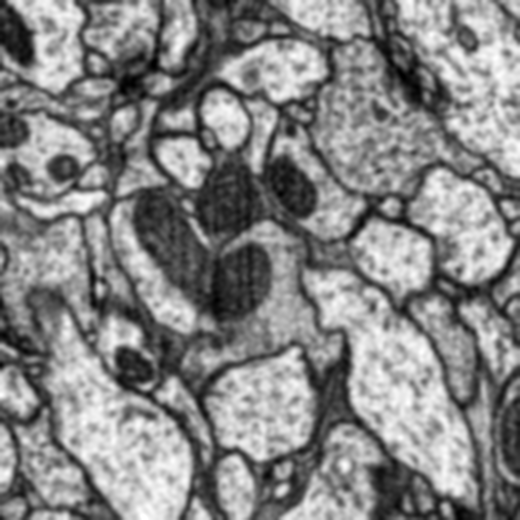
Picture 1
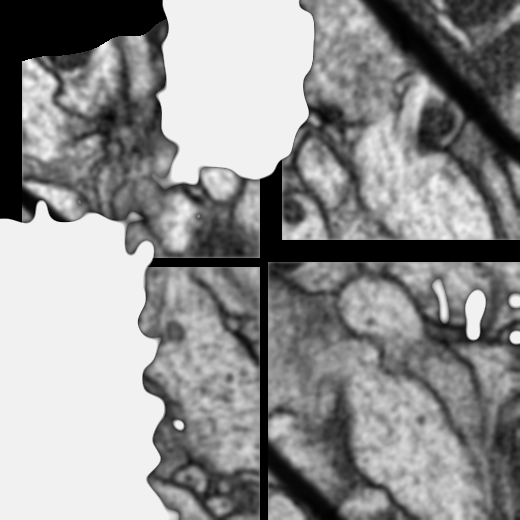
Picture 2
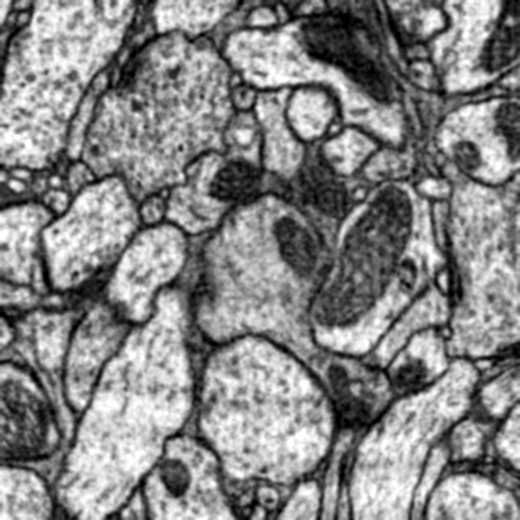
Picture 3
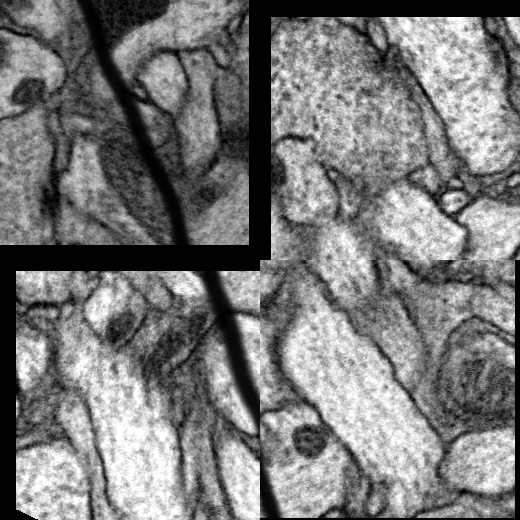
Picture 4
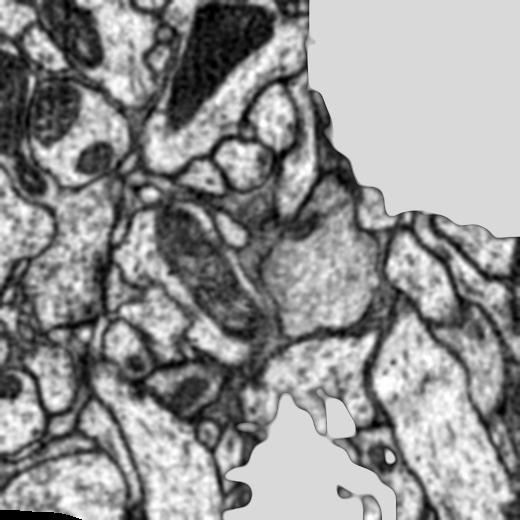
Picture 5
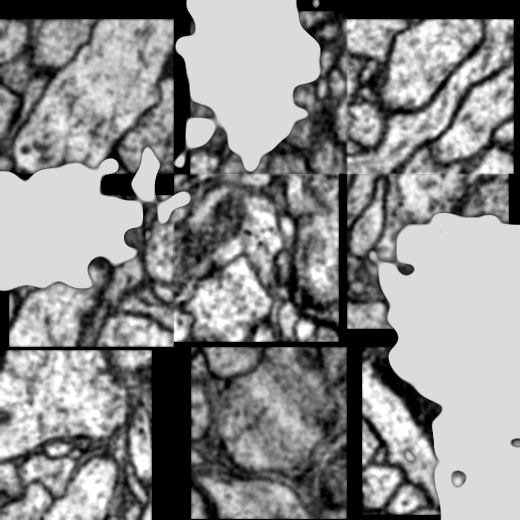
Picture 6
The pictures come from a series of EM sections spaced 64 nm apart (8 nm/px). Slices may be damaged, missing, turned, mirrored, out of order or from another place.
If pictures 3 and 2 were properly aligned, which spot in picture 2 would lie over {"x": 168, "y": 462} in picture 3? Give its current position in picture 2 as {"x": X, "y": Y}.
{"x": 388, "y": 510}

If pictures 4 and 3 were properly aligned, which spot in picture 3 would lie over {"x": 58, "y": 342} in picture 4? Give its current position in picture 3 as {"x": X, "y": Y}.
{"x": 470, "y": 385}

